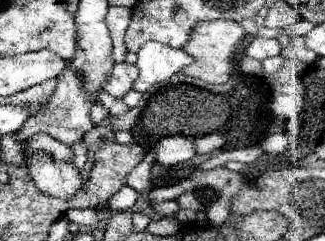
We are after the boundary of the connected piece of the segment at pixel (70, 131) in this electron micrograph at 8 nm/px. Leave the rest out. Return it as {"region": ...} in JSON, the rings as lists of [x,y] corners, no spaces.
{"region":[[[66,68],[66,74],[62,74],[62,78],[58,78],[58,88],[54,98],[50,98],[50,106],[44,106],[44,112],[38,112],[34,118],[30,118],[34,134],[38,132],[46,132],[50,136],[54,136],[56,140],[60,140],[66,146],[72,146],[74,142],[80,142],[84,138],[84,134],[88,130],[94,128],[94,122],[90,120],[90,102],[86,102],[86,98],[82,98],[82,82],[78,82],[78,74],[72,72],[72,68]]]}

